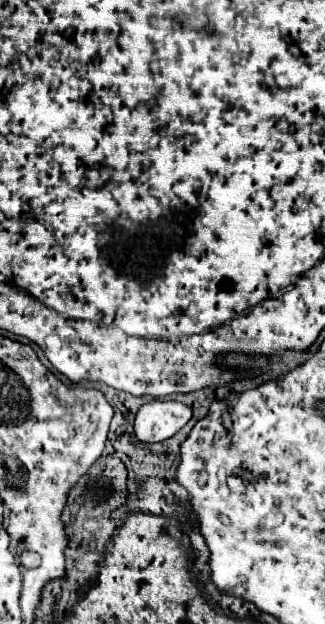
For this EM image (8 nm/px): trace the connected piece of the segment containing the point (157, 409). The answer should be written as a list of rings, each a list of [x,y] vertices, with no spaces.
[[[155,399],[143,405],[134,420],[134,433],[143,443],[173,437],[191,419],[191,409],[179,401]]]

